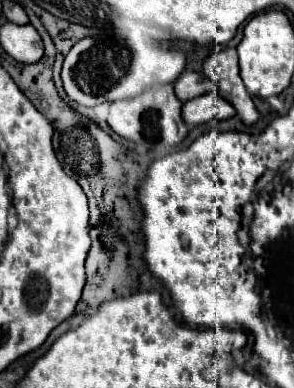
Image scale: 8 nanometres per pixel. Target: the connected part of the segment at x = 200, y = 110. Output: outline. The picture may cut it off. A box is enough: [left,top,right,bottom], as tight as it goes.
[182,90,236,128]

